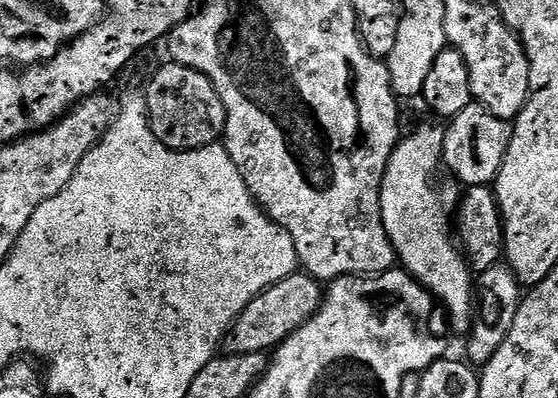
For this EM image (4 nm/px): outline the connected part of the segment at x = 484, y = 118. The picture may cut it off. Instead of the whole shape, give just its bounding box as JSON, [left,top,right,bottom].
[444,102,510,188]

